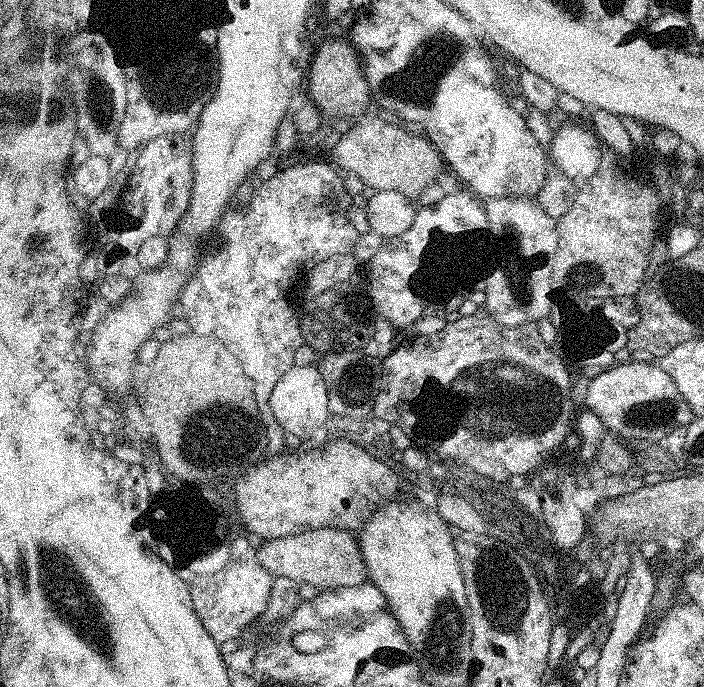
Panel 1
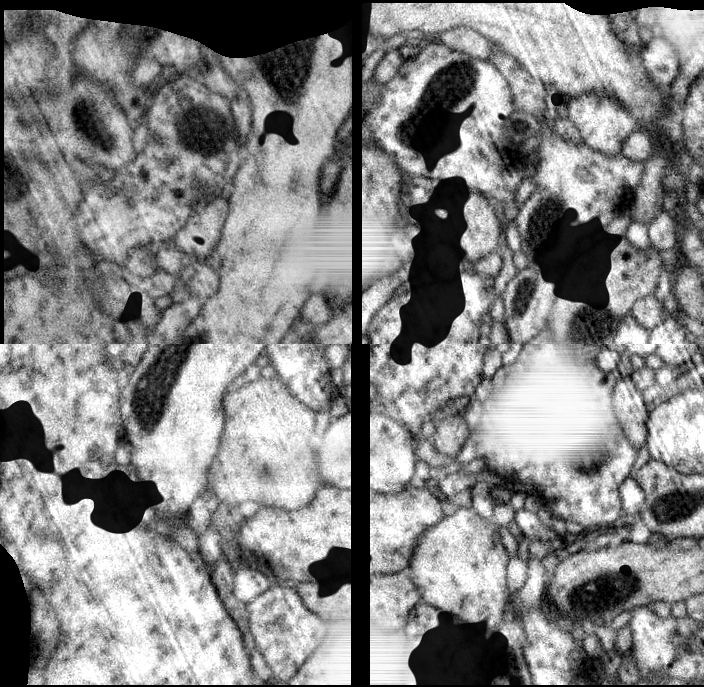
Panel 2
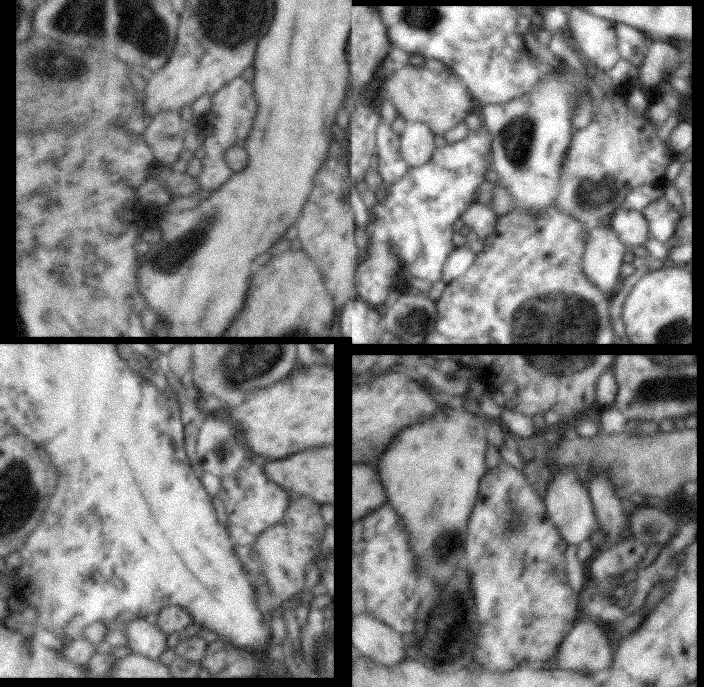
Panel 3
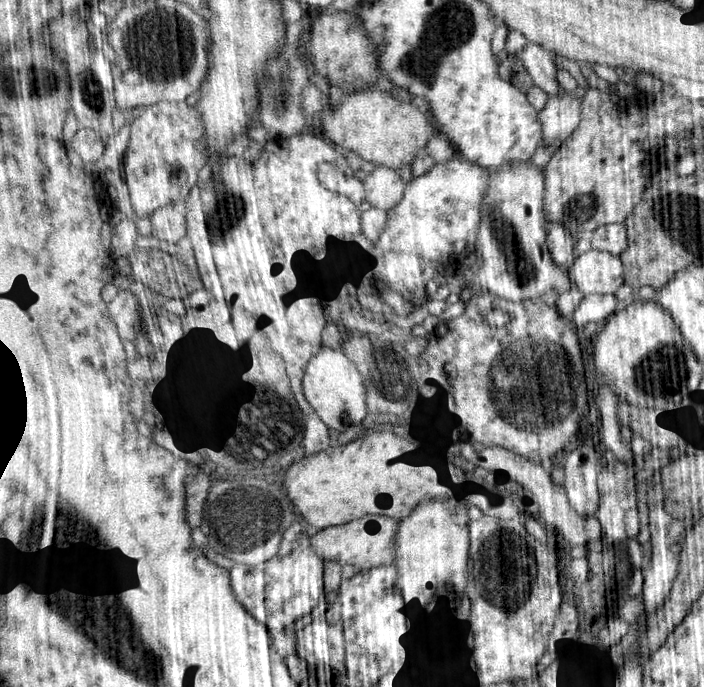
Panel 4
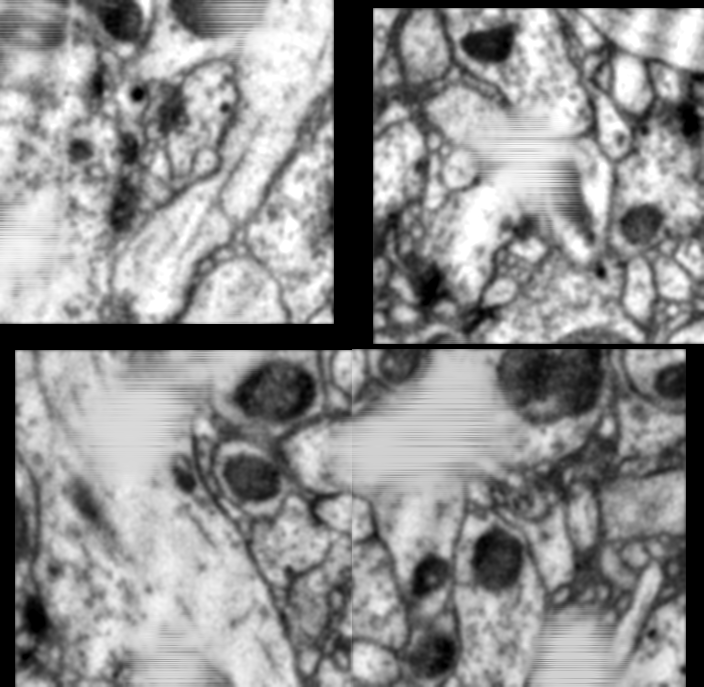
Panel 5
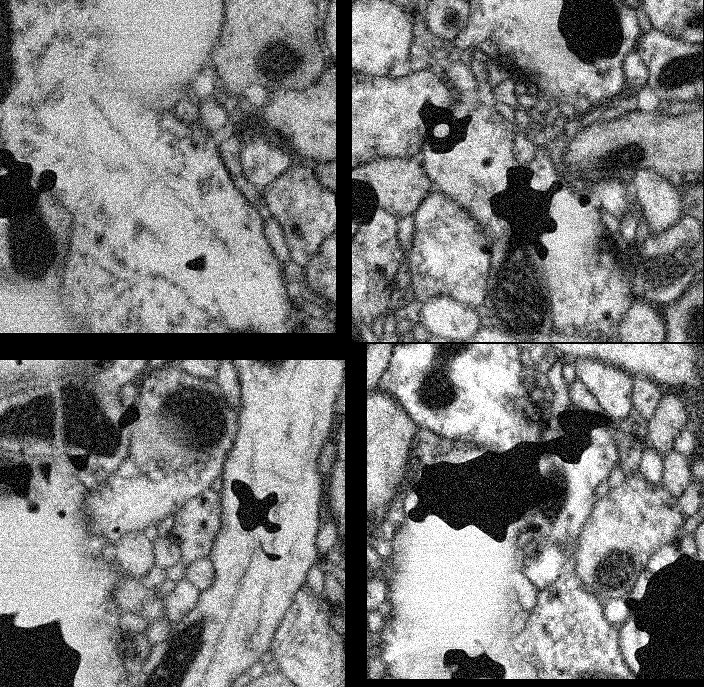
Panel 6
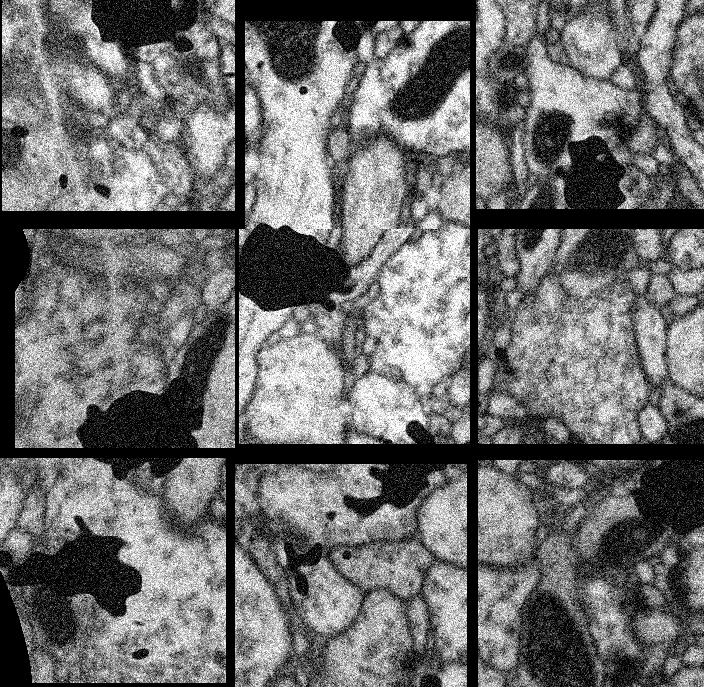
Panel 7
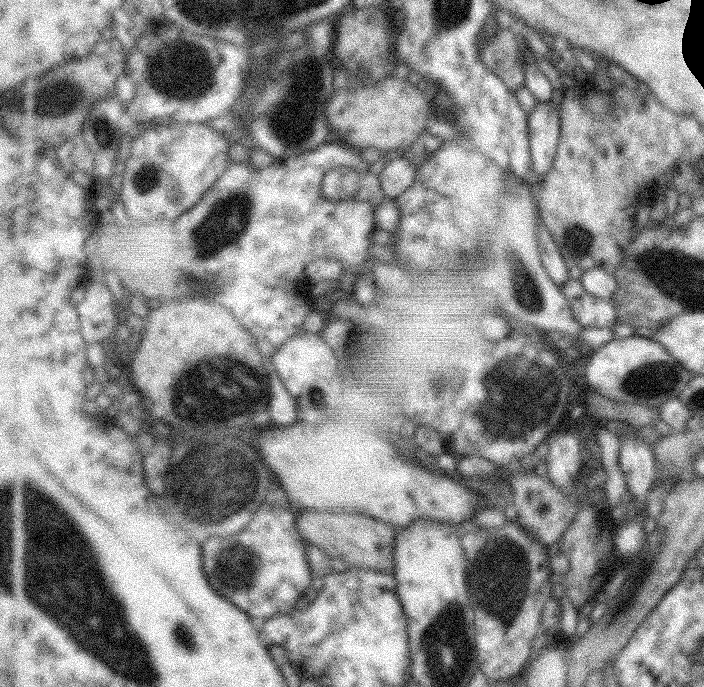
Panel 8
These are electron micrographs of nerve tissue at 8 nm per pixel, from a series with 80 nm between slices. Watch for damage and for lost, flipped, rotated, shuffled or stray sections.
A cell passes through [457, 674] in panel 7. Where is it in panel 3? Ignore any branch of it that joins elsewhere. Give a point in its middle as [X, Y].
[371, 638]

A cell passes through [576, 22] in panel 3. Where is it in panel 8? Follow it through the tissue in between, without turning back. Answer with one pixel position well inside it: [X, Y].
[545, 122]

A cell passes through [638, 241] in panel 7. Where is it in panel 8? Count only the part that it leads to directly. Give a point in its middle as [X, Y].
[594, 312]

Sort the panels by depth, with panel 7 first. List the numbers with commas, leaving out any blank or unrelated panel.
7, 2, 6, 3, 5, 1, 4, 8

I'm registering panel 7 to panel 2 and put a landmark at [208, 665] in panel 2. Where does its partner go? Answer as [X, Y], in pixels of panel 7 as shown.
[255, 631]

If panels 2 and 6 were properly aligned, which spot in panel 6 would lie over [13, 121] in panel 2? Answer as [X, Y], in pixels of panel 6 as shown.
[4, 420]

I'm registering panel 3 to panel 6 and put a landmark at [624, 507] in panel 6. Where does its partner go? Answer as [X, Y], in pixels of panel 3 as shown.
[603, 142]

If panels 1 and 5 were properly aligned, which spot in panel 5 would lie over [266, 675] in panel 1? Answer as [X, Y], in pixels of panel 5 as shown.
[328, 626]

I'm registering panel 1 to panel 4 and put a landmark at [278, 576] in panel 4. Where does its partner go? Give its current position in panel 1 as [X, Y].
[227, 589]

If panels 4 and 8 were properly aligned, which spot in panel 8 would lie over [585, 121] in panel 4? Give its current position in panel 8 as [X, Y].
[568, 127]

